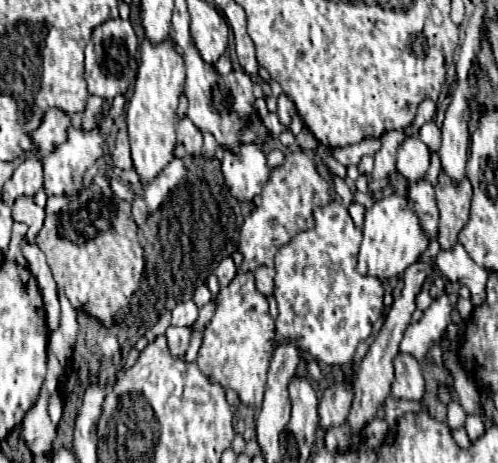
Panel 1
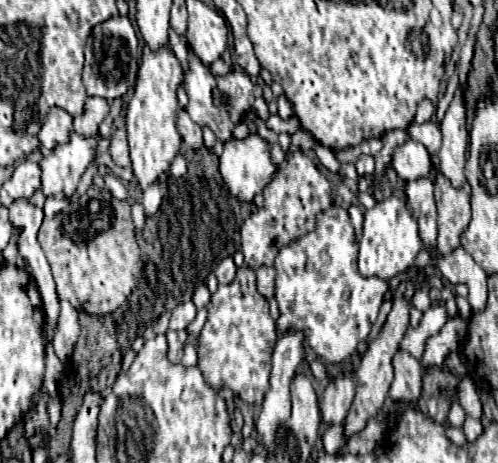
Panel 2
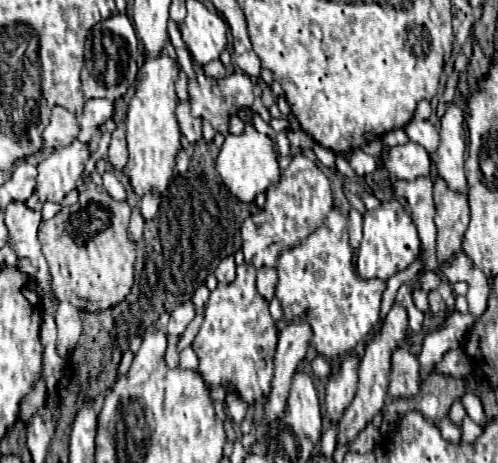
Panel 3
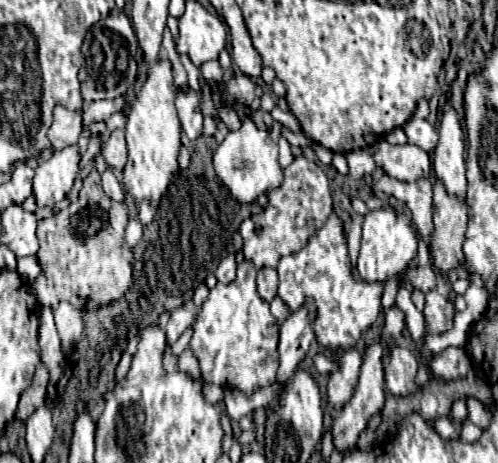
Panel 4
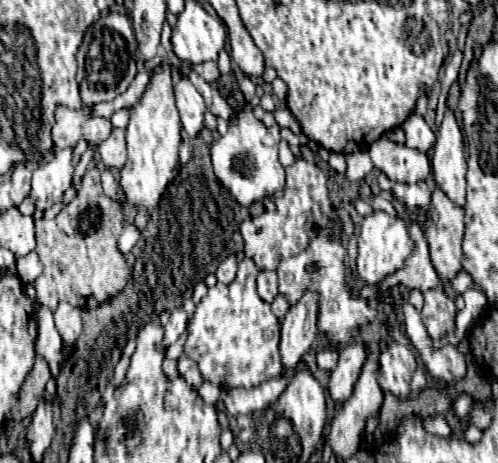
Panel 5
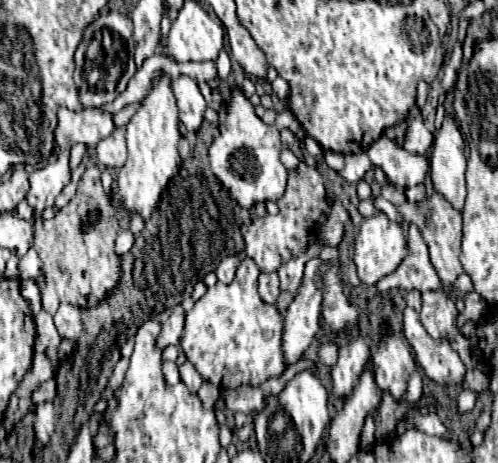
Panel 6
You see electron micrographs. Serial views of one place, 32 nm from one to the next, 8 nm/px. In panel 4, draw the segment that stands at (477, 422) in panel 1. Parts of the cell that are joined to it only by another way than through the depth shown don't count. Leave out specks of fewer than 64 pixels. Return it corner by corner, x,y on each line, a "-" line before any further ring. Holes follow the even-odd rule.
468,418
464,420
464,426
462,426
462,432
460,432
460,440
464,440
464,442
476,442
478,438
480,438
480,434
482,434
482,430
478,428
478,426
474,426

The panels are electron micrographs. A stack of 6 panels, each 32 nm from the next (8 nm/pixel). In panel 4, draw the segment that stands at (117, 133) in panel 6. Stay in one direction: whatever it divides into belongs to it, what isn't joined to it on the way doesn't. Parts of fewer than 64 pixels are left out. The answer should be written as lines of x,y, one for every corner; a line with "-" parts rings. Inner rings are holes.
118,128
118,130
114,130
114,132
110,134
110,138
102,144
100,154
102,154
104,162
106,162
110,168
118,168
118,170
124,168
128,150
126,150
125,131
122,130
122,128

